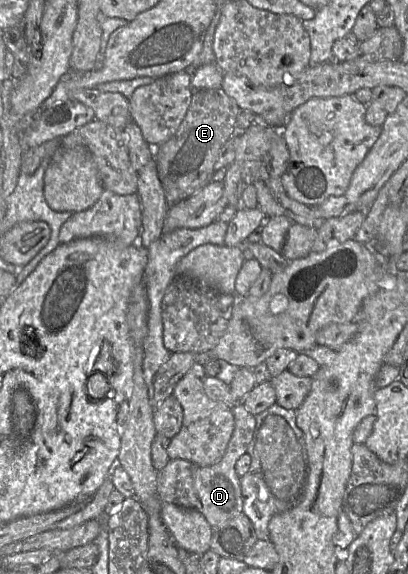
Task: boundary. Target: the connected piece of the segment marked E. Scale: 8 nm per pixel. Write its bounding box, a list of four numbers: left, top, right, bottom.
[155,90,241,207]

